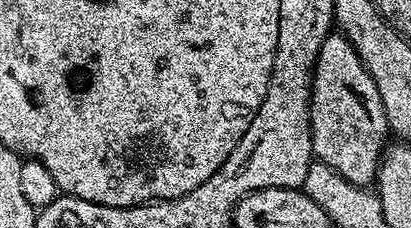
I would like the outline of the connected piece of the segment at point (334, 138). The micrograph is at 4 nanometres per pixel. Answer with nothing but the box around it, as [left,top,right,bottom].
[311,33,390,186]

